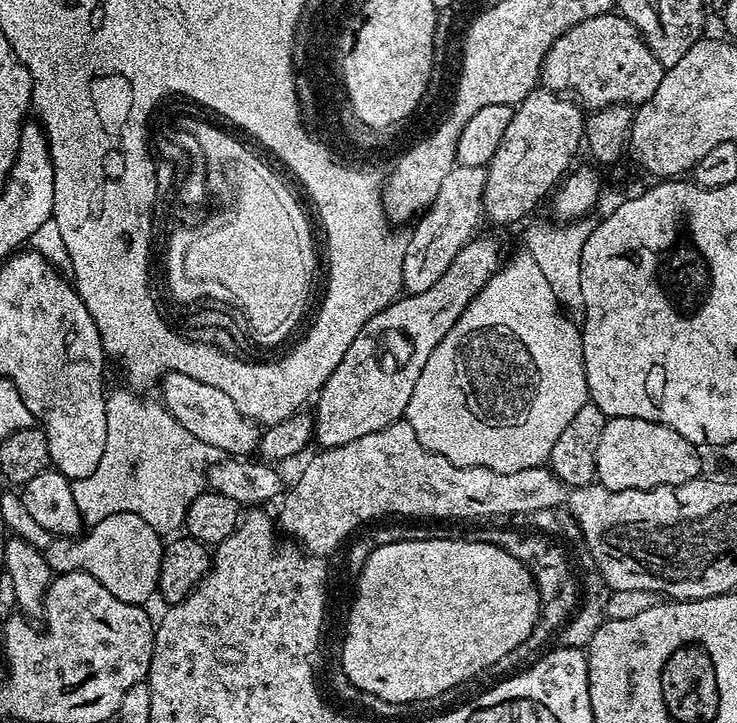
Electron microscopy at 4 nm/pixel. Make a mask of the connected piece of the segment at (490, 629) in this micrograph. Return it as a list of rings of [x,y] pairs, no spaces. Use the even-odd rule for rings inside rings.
[[[479,538],[391,542],[374,549],[358,573],[340,664],[354,687],[388,704],[432,700],[475,676],[477,679],[498,658],[506,658],[517,648],[542,615],[540,589],[532,571],[514,554]]]

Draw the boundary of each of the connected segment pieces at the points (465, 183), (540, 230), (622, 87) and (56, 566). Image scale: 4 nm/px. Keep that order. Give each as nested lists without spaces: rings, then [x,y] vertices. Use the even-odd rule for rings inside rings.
[[[457,164],[446,174],[438,198],[413,225],[414,230],[400,256],[400,281],[403,291],[416,294],[430,289],[442,274],[454,262],[458,250],[466,246],[469,240],[477,235],[480,220],[484,216],[484,187],[486,171],[478,166],[462,166]]]
[[[581,218],[575,222],[532,224],[528,228],[526,251],[538,262],[546,282],[550,282],[550,290],[554,290],[554,298],[573,322],[583,321],[586,314],[586,298],[582,298],[582,246],[586,246],[586,238],[590,238],[593,230],[587,222]]]
[[[615,11],[603,12],[604,24],[596,17],[592,18],[592,44],[596,44],[596,52],[588,52],[584,60],[576,60],[576,64],[564,64],[564,56],[556,60],[556,52],[548,52],[544,64],[540,68],[540,76],[548,76],[552,84],[580,84],[579,103],[585,109],[595,110],[611,104],[644,104],[658,90],[658,82],[662,82],[665,68],[650,50],[648,43],[640,37],[640,32],[623,14]],[[604,40],[604,44],[600,44]],[[560,72],[560,76],[556,76]]]
[[[125,512],[110,514],[102,518],[98,523],[91,525],[87,532],[79,538],[53,538],[46,545],[42,551],[52,573],[61,576],[71,572],[89,572],[91,576],[98,578],[98,582],[102,582],[102,586],[106,586],[106,590],[110,590],[110,594],[114,594],[114,598],[131,604],[147,605],[149,603],[147,600],[151,596],[155,597],[158,592],[156,583],[162,566],[165,545],[161,533],[146,526],[146,522],[138,518],[138,514],[126,514]]]

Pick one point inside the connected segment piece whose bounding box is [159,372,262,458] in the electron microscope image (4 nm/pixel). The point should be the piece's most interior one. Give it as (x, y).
(209, 414)

